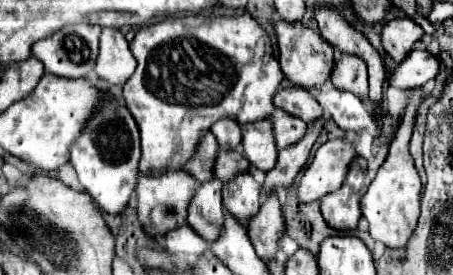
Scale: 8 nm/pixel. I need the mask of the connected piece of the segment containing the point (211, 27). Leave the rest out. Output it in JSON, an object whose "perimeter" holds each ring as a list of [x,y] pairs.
{"perimeter":[[[174,17],[142,27],[130,43],[130,51],[138,61],[134,75],[124,85],[124,101],[134,115],[142,135],[140,171],[156,175],[166,167],[182,167],[198,145],[198,139],[220,117],[232,117],[240,125],[266,119],[272,111],[272,97],[280,89],[282,69],[272,55],[266,31],[250,17]]]}

